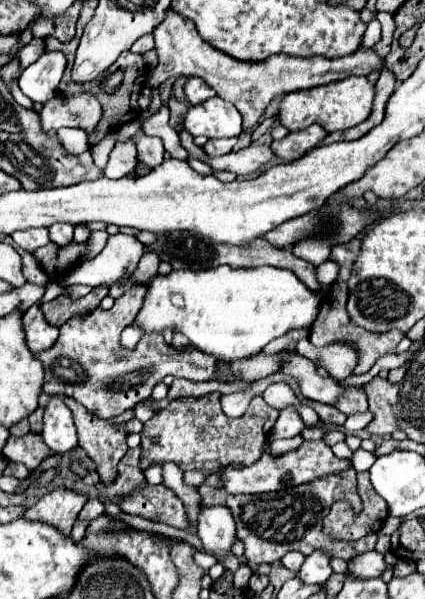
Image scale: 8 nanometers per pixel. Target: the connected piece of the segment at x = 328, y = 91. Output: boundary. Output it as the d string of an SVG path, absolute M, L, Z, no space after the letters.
M352 76L340 82L332 82L328 86L296 90L286 94L278 108L278 122L290 132L304 130L310 124L320 124L326 132L346 130L364 122L364 118L368 118L372 110L372 100L374 100L374 84L370 84L368 78L364 76Z

